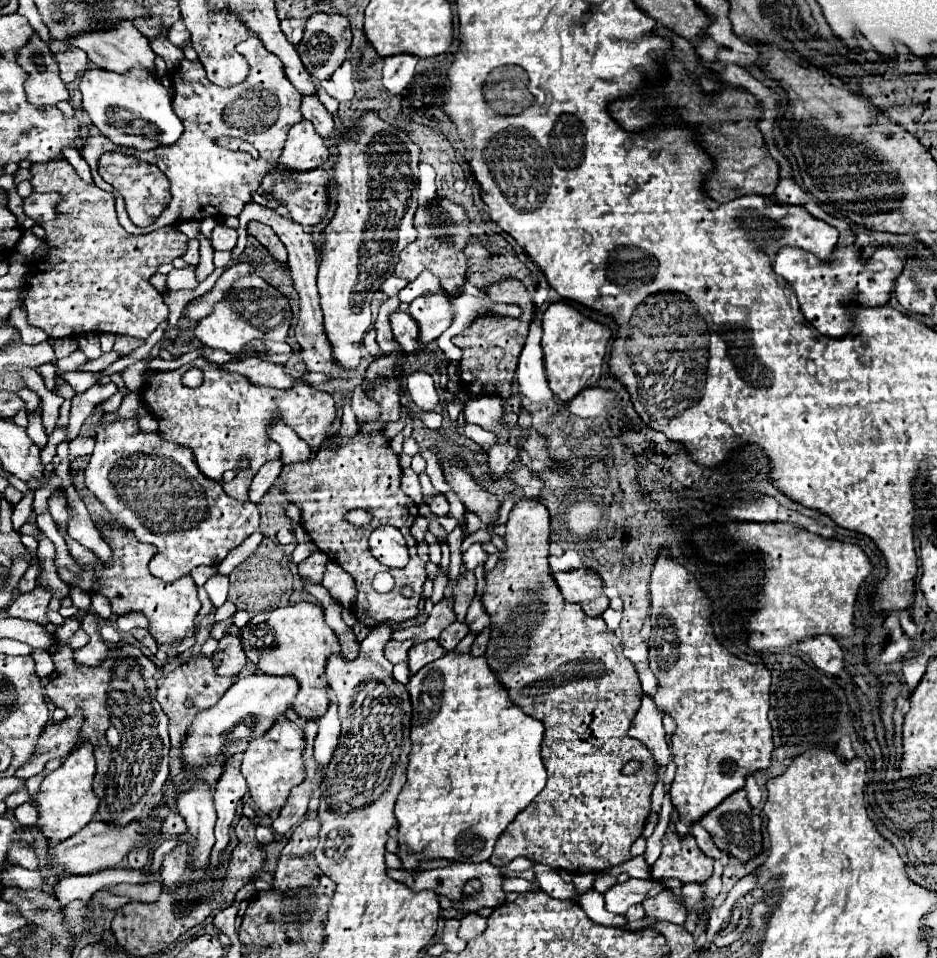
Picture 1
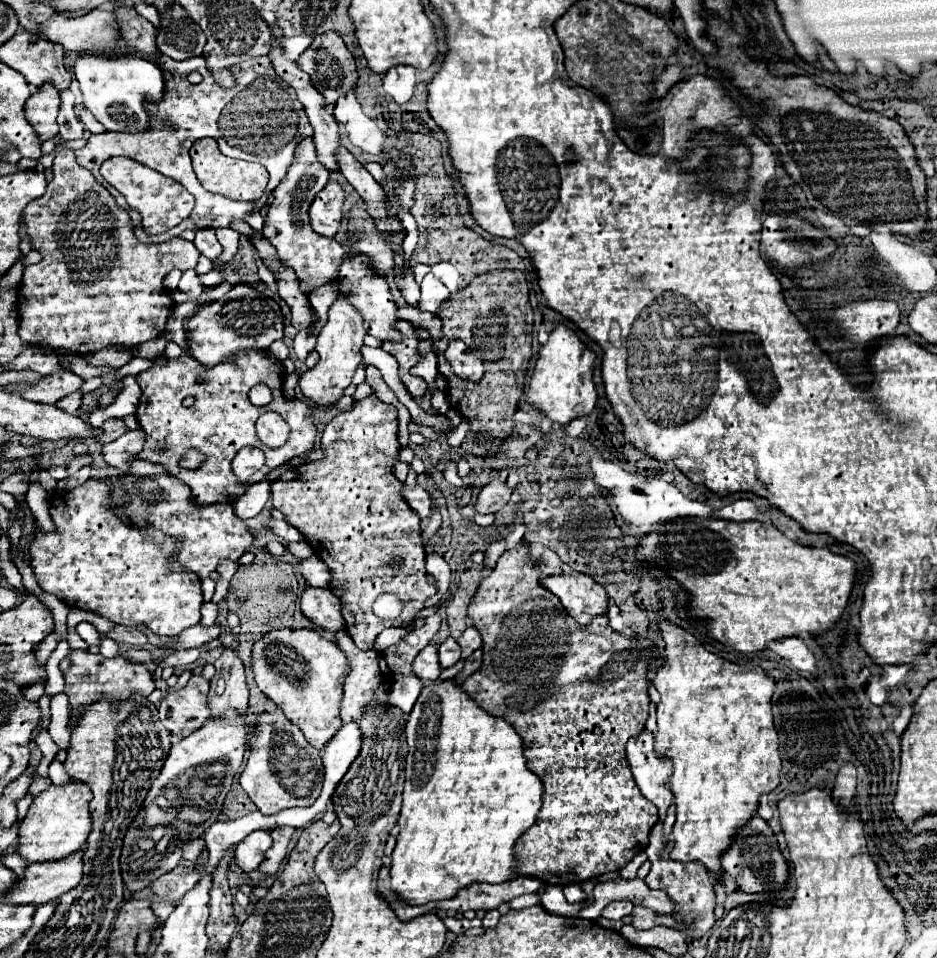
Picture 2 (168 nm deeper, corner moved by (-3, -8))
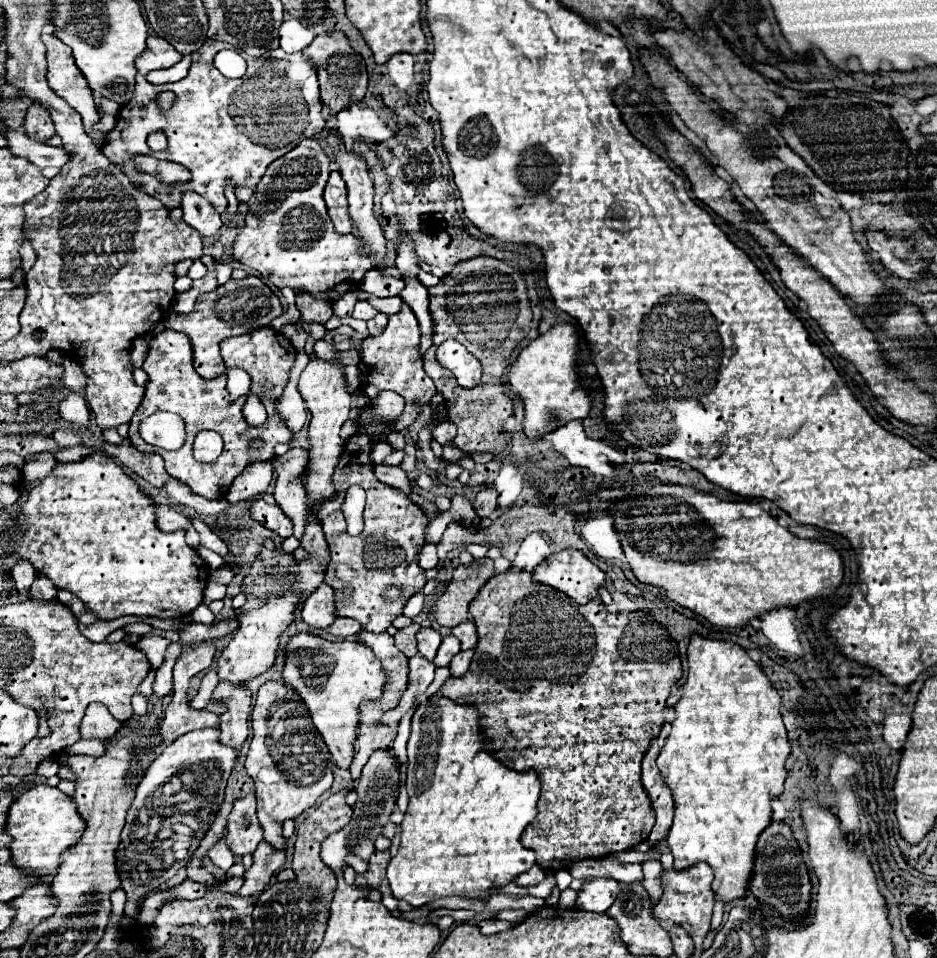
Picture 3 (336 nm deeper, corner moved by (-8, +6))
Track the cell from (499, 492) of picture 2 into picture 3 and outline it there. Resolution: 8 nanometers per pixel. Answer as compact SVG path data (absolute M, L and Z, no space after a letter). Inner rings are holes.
M482 488L476 496L476 502L474 502L474 510L480 518L488 518L494 510L496 510L496 498L498 498L498 492L492 490L492 488Z

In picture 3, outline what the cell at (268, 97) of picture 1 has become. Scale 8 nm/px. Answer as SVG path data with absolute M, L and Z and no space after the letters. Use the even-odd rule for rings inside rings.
M156 34L148 36L146 52L135 61L137 75L134 96L118 112L116 126L114 130L110 130L110 140L100 146L102 152L114 164L124 164L126 174L132 170L136 178L140 176L136 180L136 186L146 194L162 198L174 192L196 190L200 196L208 198L222 214L228 206L228 200L224 196L226 184L256 188L272 160L290 152L306 136L316 136L324 130L324 118L320 114L322 104L318 100L316 68L304 58L302 52L286 54L282 48L276 48L260 58L254 58L235 47L235 50L246 58L248 70L242 78L228 80L216 70L212 60L216 52L231 47L233 48L233 45L226 42L206 40L200 50L190 54L192 66L184 80L154 86L146 80L146 74L150 70L174 66L182 60L182 54L176 52L174 46L168 44L164 38ZM164 90L174 92L176 96L170 110L160 110L158 106L158 96ZM152 132L166 134L166 150L152 152L148 148L146 138ZM136 154L146 154L158 160L182 164L190 170L190 180L186 184L162 184L162 180L146 176L134 166L132 156ZM142 176L146 176L148 182L144 182Z

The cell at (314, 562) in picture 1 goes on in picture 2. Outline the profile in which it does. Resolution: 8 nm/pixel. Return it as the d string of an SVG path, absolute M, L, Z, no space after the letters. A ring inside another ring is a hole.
M305 586L305 592L301 596L301 612L319 628L333 632L345 628L345 620L341 618L341 600L333 596L329 588Z

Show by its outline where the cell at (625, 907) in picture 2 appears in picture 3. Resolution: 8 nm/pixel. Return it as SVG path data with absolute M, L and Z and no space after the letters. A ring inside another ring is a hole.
M588 878L578 890L576 906L588 912L606 912L620 892L620 884L610 878Z

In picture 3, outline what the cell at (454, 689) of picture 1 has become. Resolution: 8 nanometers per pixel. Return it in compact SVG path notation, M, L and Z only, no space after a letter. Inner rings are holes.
M440 694L422 702L412 718L406 780L410 804L402 820L400 850L388 864L388 884L396 900L406 900L414 908L444 896L488 900L492 888L514 882L536 864L534 852L520 844L520 834L538 814L538 774L516 772L498 764L494 756L482 750L484 740L480 738L478 722L476 708L460 706Z

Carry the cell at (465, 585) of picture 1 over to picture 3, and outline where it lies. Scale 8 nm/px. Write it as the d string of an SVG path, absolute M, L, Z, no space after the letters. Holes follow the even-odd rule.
M486 558L486 562L472 562L468 566L458 566L452 574L452 580L446 592L436 600L432 612L434 620L440 626L454 628L468 620L468 606L480 592L482 584L494 576L494 564Z

